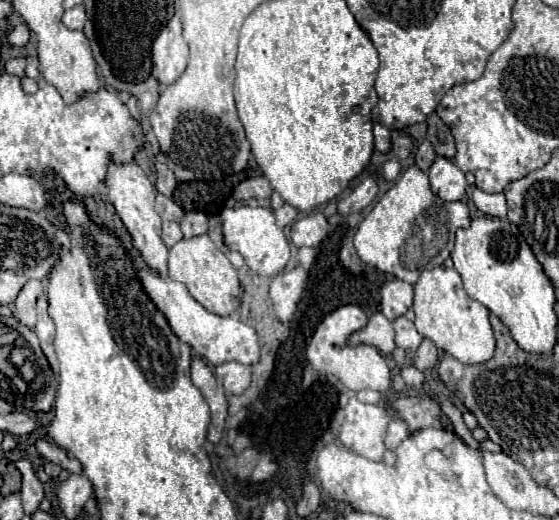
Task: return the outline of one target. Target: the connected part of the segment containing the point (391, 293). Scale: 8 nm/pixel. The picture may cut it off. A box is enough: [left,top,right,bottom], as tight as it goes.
[381,280,413,320]

